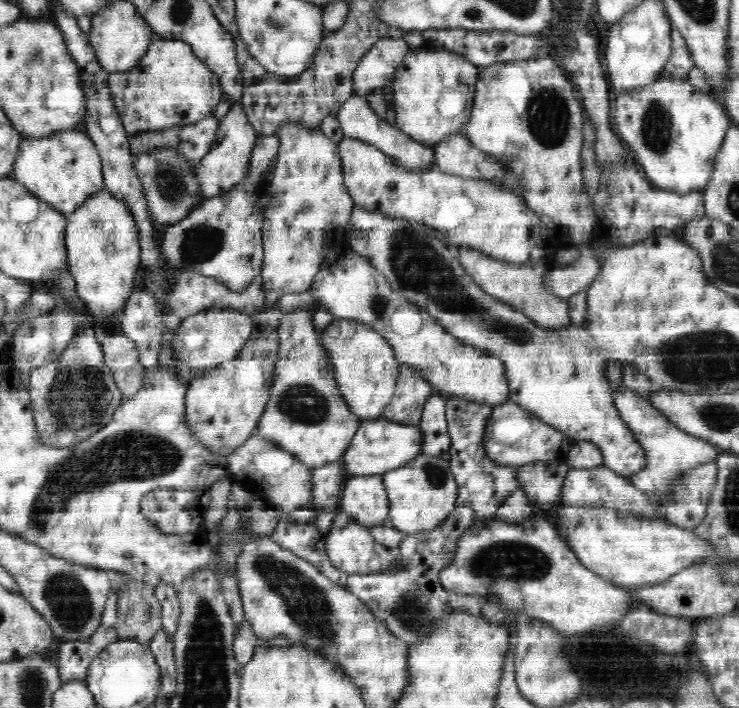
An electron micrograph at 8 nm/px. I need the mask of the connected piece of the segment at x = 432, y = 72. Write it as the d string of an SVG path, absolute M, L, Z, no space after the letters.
M412 48L396 69L391 90L376 88L366 99L380 118L392 118L408 137L434 148L445 136L462 133L471 116L479 67L446 49Z

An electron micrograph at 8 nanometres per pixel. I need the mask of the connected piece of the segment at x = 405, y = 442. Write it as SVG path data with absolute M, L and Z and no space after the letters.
M382 417L364 420L354 434L350 447L341 457L342 466L346 474L352 476L382 475L414 460L421 454L422 444L422 433L417 426L395 423Z

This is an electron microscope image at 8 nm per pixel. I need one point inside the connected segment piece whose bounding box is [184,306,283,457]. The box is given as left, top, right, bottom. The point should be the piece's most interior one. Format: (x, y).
(223, 405)

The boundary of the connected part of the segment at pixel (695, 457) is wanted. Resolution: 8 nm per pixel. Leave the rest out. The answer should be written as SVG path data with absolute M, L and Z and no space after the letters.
M616 386L612 388L612 398L620 418L628 425L637 443L644 449L647 460L639 473L627 479L636 488L644 491L650 499L656 499L656 502L661 503L663 496L669 493L674 479L717 457L716 448L712 444L676 427L662 411L652 406L647 397L640 396L624 386Z

